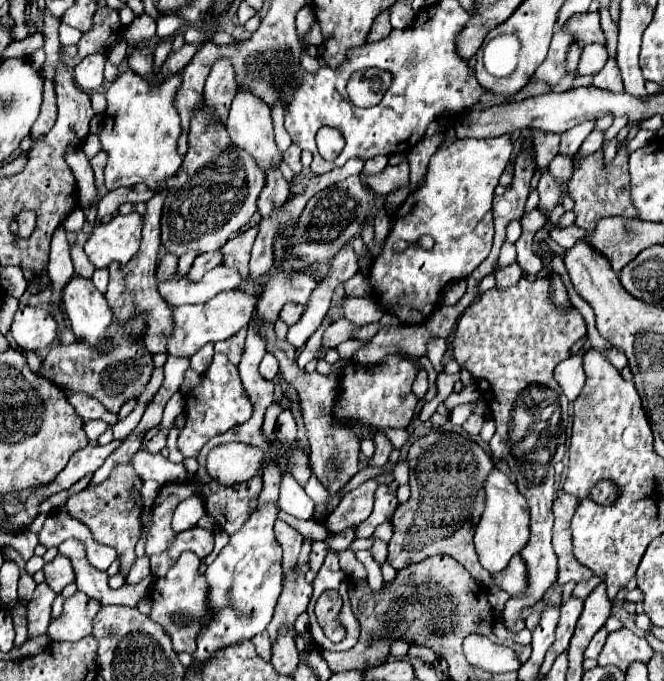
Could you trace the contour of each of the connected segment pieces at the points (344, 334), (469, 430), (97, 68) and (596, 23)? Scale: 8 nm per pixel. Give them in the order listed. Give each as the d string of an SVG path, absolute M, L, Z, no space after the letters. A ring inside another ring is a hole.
M340 318L338 322L332 322L324 334L322 334L322 346L324 348L336 348L340 342L348 340L350 338L350 332L354 330L356 326L344 318Z
M472 414L472 416L462 424L462 428L464 428L466 434L470 434L470 436L478 436L482 424L484 424L484 418L478 416L478 414Z
M92 54L92 56L86 56L74 68L74 78L76 78L80 88L94 92L104 82L102 72L104 72L104 56L102 54Z
M588 12L588 14L576 14L566 22L564 30L570 30L576 34L578 42L582 44L606 44L604 32L600 28L600 14Z

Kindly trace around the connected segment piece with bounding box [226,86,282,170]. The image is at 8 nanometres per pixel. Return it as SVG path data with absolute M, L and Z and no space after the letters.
M238 86L236 90L236 96L232 100L232 106L230 106L230 114L228 114L228 120L226 120L226 130L234 142L234 146L246 150L250 156L254 156L254 160L258 162L258 166L262 170L268 170L268 168L278 168L280 160L282 160L282 154L274 142L274 128L272 128L272 118L270 118L270 106L254 96L246 86Z

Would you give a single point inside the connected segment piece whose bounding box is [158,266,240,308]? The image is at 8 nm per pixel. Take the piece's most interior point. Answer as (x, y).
(179, 290)

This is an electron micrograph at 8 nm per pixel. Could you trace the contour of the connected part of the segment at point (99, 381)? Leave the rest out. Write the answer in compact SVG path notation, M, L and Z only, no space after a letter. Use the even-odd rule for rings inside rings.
M138 316L130 322L130 326L120 326L118 322L114 322L110 326L110 336L114 342L114 348L106 354L98 354L94 348L82 344L82 342L74 342L70 346L52 346L52 350L48 352L48 356L44 358L38 374L46 380L50 380L52 384L58 384L62 390L68 392L82 392L86 396L96 398L98 402L102 402L106 406L108 412L116 414L124 402L128 402L130 398L136 398L138 392L142 392L152 376L154 364L152 364L152 356L142 348L140 344L140 334L144 328L144 320Z

